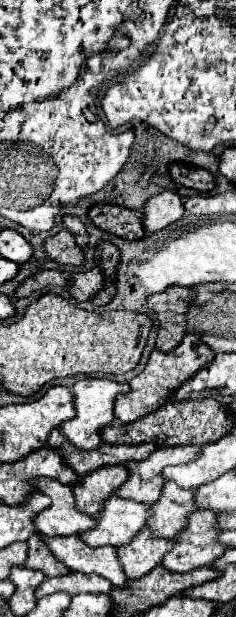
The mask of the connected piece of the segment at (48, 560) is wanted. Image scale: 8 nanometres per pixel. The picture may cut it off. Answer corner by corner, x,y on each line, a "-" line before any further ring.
34,533
28,539
28,559
26,559
26,567
42,571
46,577
60,577
60,575
70,573
70,569
66,569
66,565
62,565
62,561
58,561
46,549
46,543
42,541
40,533

